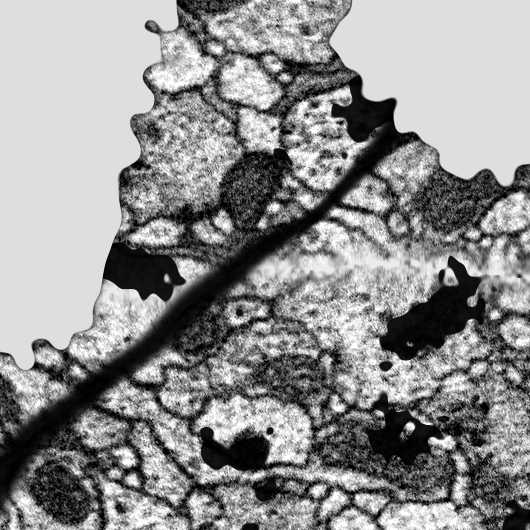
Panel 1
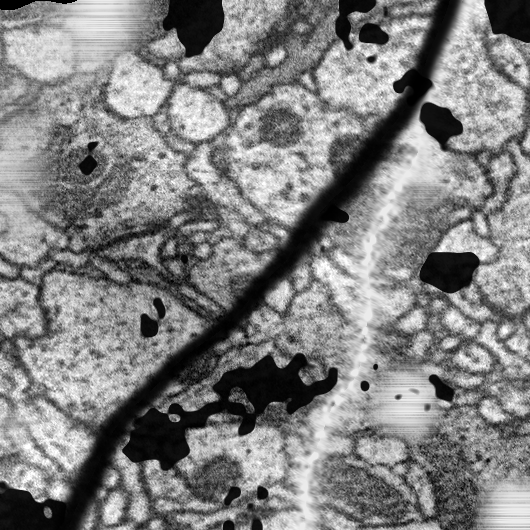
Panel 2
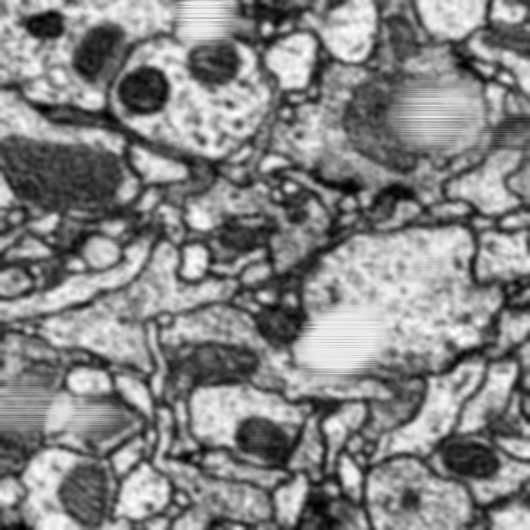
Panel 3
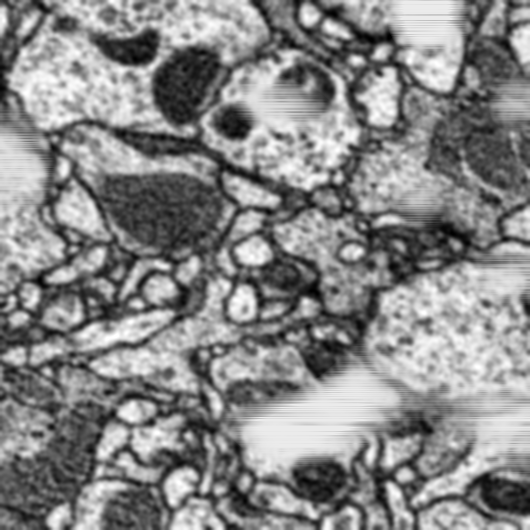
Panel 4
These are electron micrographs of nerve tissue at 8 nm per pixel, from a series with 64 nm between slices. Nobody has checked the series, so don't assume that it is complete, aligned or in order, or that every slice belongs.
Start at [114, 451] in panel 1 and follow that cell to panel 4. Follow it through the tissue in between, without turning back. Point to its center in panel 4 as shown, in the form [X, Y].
[406, 476]

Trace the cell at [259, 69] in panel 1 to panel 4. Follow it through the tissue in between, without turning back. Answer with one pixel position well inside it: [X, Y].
[379, 90]

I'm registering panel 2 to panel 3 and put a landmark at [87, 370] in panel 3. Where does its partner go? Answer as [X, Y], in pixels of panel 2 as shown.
[385, 436]

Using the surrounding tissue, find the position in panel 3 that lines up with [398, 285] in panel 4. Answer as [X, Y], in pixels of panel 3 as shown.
[345, 249]

